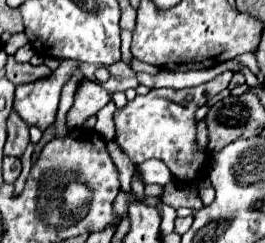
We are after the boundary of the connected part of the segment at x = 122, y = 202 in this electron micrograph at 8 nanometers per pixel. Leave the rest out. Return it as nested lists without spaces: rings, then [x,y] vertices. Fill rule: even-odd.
[[[120,192],[120,194],[118,194],[118,198],[116,198],[116,202],[114,202],[114,210],[116,210],[120,216],[124,216],[124,214],[126,214],[128,204],[130,204],[130,202],[134,202],[134,200],[136,200],[136,196],[134,196],[134,194]]]

